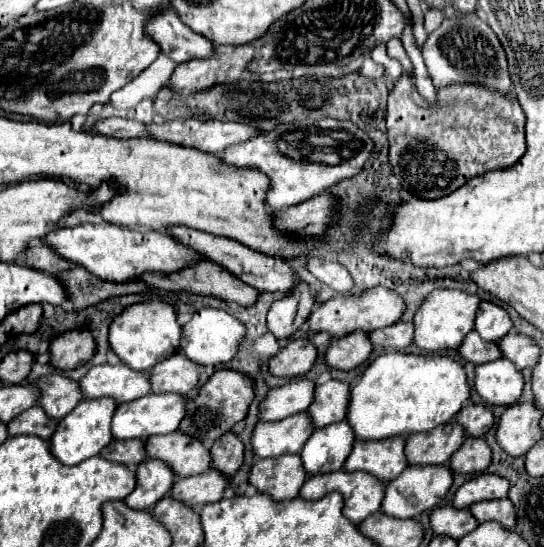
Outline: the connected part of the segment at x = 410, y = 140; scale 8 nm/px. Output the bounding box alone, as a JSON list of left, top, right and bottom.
[386,74,526,198]

